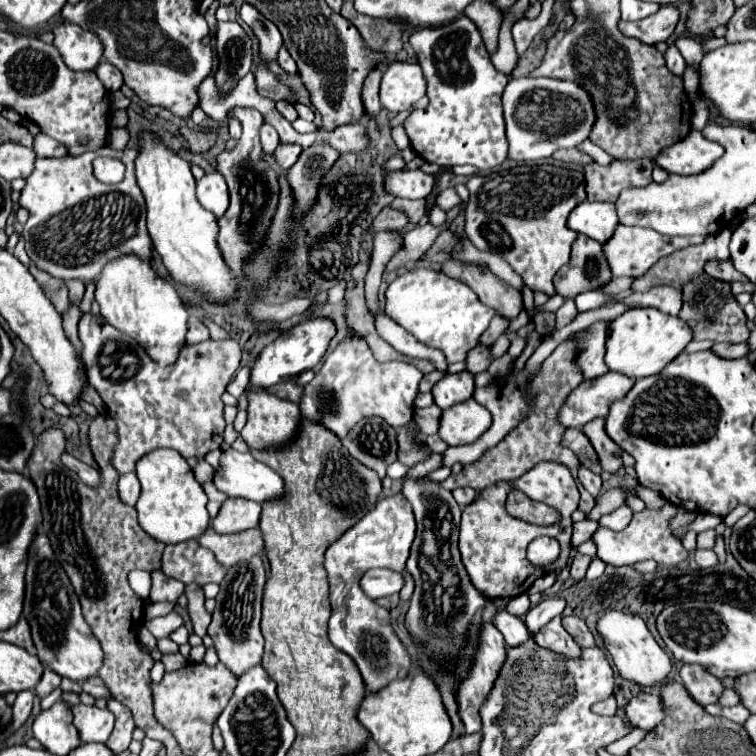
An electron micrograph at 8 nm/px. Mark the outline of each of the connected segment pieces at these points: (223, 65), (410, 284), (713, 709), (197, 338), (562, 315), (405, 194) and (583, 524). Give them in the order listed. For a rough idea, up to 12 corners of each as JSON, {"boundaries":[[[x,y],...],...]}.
{"boundaries":[[[218,22],[214,80],[228,94],[252,66],[238,22]],[[430,268],[388,286],[386,314],[450,364],[494,316]],[[708,704],[706,712],[744,724],[750,716],[746,706]],[[188,318],[186,342],[208,340],[208,328],[200,318]],[[572,300],[556,310],[556,328],[570,324],[578,310]],[[396,170],[386,190],[410,200],[426,198],[434,176],[420,170]],[[594,520],[572,522],[572,548],[592,538],[599,523]]]}

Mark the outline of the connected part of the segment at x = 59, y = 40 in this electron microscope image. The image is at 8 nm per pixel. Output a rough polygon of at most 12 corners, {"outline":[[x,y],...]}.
{"outline":[[80,26],[52,28],[54,46],[72,70],[94,70],[100,40]]}

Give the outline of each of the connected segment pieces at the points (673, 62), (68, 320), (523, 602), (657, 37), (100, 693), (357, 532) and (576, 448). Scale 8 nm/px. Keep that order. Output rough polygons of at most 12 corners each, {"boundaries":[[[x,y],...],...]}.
{"boundaries":[[[676,46],[664,54],[666,66],[676,76],[686,70],[684,58]],[[80,311],[62,313],[63,329],[70,344],[80,354],[78,336]],[[528,594],[508,602],[508,612],[524,616],[530,608]],[[674,6],[638,20],[618,22],[628,38],[658,44],[672,36],[680,12]],[[98,676],[84,680],[82,690],[94,698],[110,698]],[[382,498],[326,550],[328,638],[368,692],[412,660],[390,612],[360,588],[370,568],[404,570],[416,522]],[[568,428],[562,446],[578,456],[588,470],[602,472],[590,440]]]}

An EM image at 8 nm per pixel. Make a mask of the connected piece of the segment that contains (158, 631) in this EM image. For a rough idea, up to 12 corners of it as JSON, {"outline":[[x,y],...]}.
{"outline":[[176,612],[148,620],[154,638],[170,636],[182,626]]}

